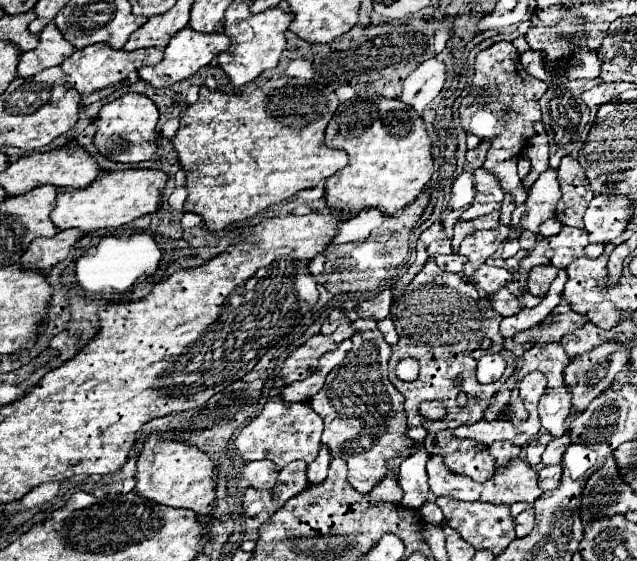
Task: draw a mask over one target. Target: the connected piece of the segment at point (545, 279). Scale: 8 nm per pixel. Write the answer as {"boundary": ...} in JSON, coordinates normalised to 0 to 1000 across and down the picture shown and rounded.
{"boundary":[[[846,474],[846,478],[837,478],[830,485],[830,520],[837,528],[846,528],[852,531],[865,510],[865,503],[871,499],[874,492],[874,478],[868,474]]]}

